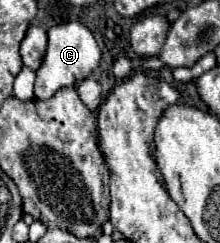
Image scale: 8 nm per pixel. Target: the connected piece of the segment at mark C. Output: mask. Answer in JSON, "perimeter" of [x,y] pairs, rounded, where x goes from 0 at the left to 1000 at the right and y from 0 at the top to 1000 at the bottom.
{"perimeter":[[[300,91],[300,99],[264,99],[264,107],[227,115],[218,189],[209,189],[182,280],[164,288],[164,354],[155,354],[164,403],[218,412],[273,362],[336,354],[345,337],[409,313],[409,296],[427,280],[445,280],[445,255],[455,255],[455,198],[418,148],[418,132],[391,107],[373,107],[355,91]]]}

